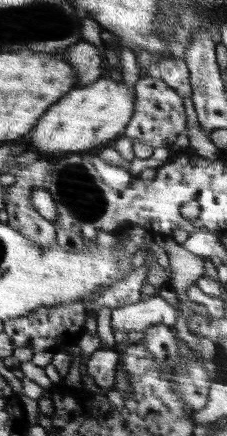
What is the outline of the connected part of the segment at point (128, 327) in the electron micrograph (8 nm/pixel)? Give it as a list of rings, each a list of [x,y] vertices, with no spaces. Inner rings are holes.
[[[158,293],[150,298],[117,307],[111,312],[111,327],[113,331],[142,331],[147,327],[174,324],[174,318],[181,313],[181,309],[176,309],[166,302]]]

